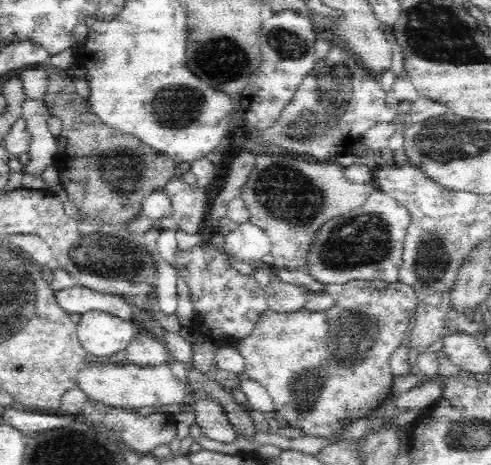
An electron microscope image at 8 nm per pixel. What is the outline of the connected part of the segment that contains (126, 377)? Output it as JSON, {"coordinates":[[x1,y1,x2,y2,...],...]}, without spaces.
{"coordinates":[[167,363,153,367,137,365,91,365,78,376,78,387,89,400,134,411,137,408,162,408,162,406,183,406,190,395,187,384,182,383,171,372]]}

